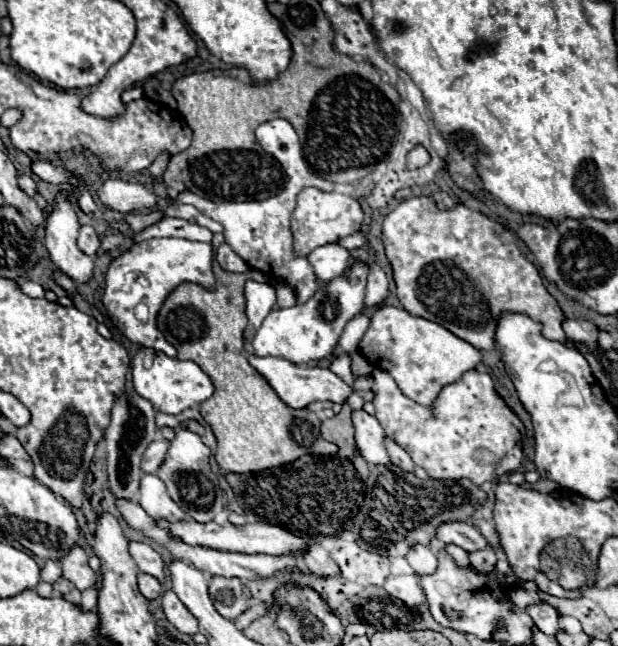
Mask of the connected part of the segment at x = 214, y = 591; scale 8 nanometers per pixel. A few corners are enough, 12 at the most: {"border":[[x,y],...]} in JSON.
{"border":[[212,577],[216,611],[234,619],[248,609],[248,587],[236,577]]}

